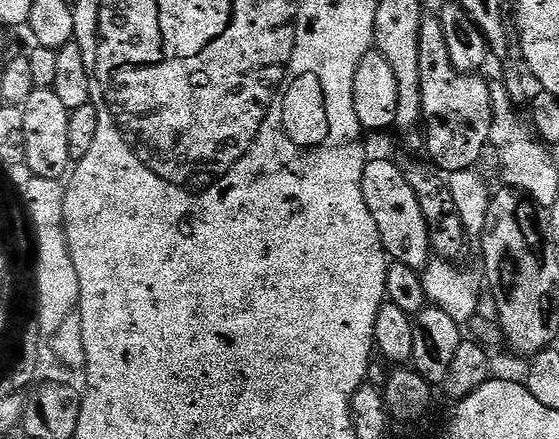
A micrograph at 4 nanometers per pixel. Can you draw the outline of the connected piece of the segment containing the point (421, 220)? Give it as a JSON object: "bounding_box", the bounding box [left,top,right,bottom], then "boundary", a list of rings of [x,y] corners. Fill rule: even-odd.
{"bounding_box":[361,157,433,269],"boundary":[[[383,157],[368,160],[365,175],[361,175],[361,191],[365,195],[365,207],[369,207],[373,223],[377,223],[388,258],[405,263],[405,267],[426,269],[433,257],[431,232],[425,223],[425,215],[421,215],[421,203],[417,203],[417,195],[413,195],[413,187],[409,187],[402,168]]]}

